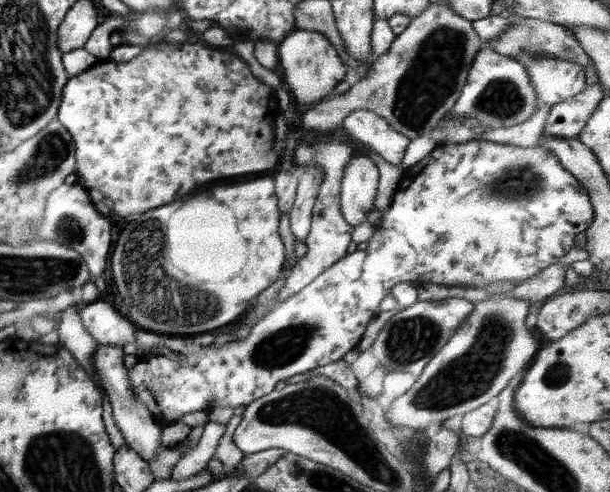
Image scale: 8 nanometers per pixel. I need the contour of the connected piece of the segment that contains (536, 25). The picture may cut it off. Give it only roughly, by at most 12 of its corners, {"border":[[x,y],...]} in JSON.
{"border":[[538,18],[508,24],[491,45],[515,59],[543,53],[591,63],[567,26]]}

